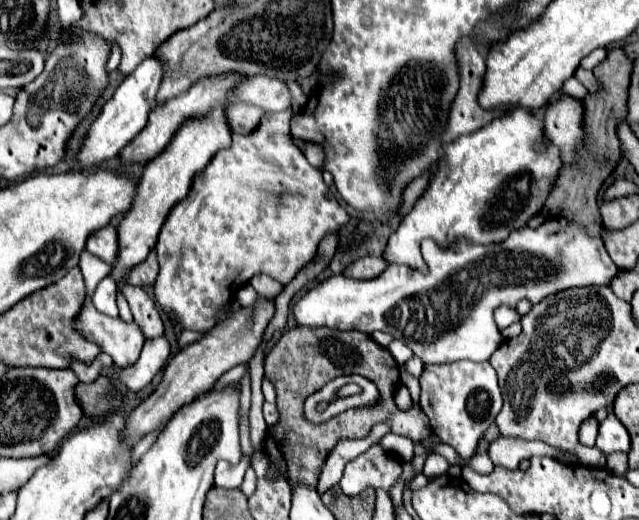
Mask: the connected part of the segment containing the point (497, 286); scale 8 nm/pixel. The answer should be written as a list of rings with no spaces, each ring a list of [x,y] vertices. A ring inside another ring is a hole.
[[[563,218],[547,220],[539,228],[519,228],[511,232],[505,242],[491,246],[469,246],[465,242],[459,242],[453,248],[441,250],[435,242],[423,240],[423,258],[429,266],[429,272],[425,276],[413,272],[407,266],[389,264],[381,276],[371,280],[353,280],[343,278],[341,274],[325,278],[305,296],[301,296],[293,306],[297,326],[337,326],[339,330],[359,330],[365,334],[371,334],[375,330],[389,332],[393,338],[407,344],[413,354],[423,360],[423,364],[443,364],[457,360],[483,362],[489,360],[503,342],[501,332],[493,330],[493,312],[497,306],[515,308],[521,298],[529,298],[533,304],[537,304],[545,296],[551,296],[559,290],[591,284],[609,284],[619,272],[615,262],[607,254],[601,238],[587,236],[581,228],[571,226]]]

